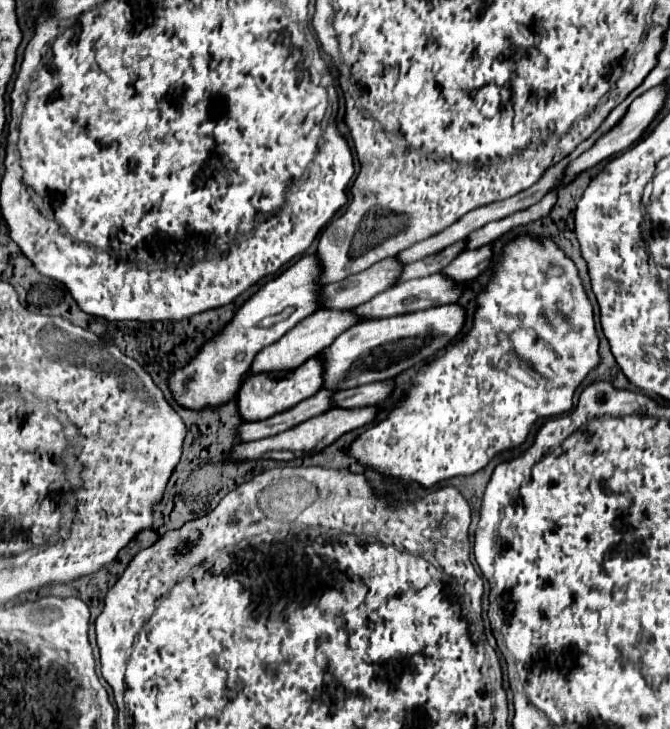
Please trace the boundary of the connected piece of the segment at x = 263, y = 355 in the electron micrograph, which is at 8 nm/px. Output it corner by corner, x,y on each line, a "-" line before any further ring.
320,309
320,311
312,313
310,317
302,319
282,339
278,339
276,343
264,347
256,355
250,371
258,373
258,371
274,371
274,369
294,369
294,367
302,365
308,357
314,357
320,351
324,351
326,347
330,347
338,335
342,335
344,331
348,331
350,327
354,327
360,321
362,321
362,317
354,309

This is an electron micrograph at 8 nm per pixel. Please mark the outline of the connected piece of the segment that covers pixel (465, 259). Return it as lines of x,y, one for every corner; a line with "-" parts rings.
484,245
484,247
478,247
478,249
468,249
466,253
462,253
462,257
454,259
452,265
448,265
442,273
450,275
450,279
472,281
488,269
488,265
492,263
492,255
494,255
492,245

